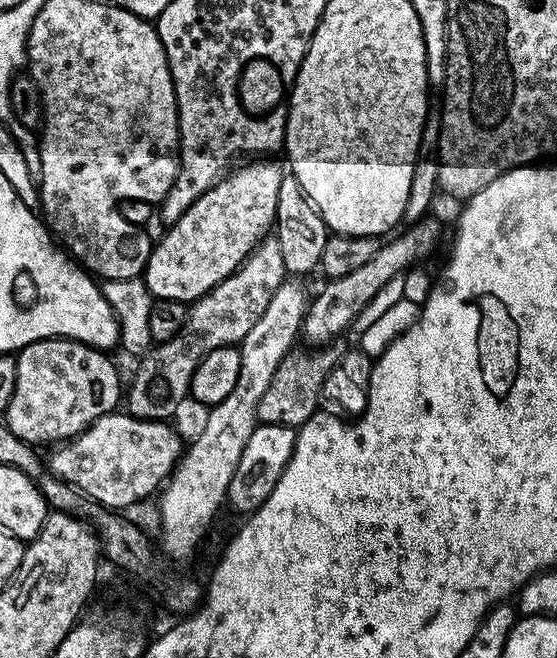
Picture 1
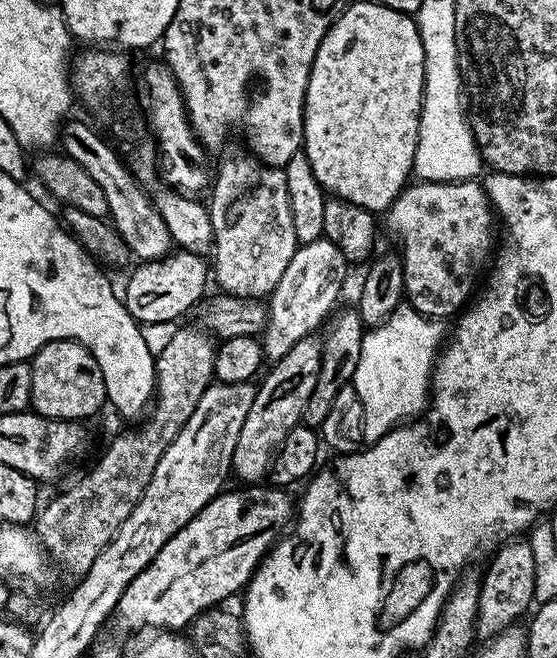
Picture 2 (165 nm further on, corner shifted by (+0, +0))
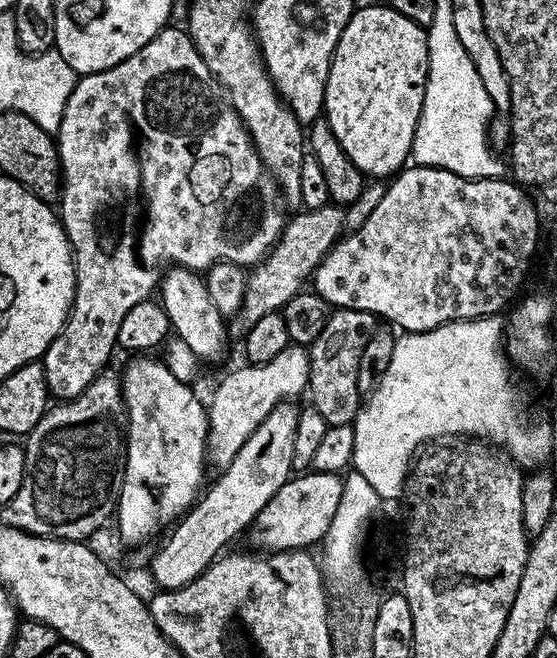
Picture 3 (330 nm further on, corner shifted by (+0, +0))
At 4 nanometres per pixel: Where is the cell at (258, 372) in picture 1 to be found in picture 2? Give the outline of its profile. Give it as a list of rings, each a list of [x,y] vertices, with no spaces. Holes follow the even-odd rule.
[[[321,238],[297,247],[294,258],[290,258],[290,266],[282,273],[282,282],[278,282],[267,301],[268,325],[263,330],[262,343],[269,361],[280,360],[282,354],[292,349],[294,342],[313,335],[316,327],[329,319],[328,311],[335,306],[348,271],[349,262],[342,258],[342,250],[338,250],[334,242]]]

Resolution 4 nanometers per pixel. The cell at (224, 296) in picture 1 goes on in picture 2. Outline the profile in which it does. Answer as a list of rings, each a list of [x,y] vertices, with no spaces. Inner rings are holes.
[[[232,152],[220,164],[220,169],[214,172],[214,179],[210,184],[212,201],[207,201],[206,207],[212,223],[212,248],[216,252],[216,264],[214,260],[214,284],[217,284],[221,293],[236,296],[239,300],[258,300],[271,297],[272,291],[282,282],[282,273],[286,266],[290,266],[290,258],[294,258],[297,250],[296,235],[294,234],[294,218],[290,218],[290,194],[286,191],[286,174],[283,168],[272,168],[269,164],[263,164],[255,156],[244,152]]]

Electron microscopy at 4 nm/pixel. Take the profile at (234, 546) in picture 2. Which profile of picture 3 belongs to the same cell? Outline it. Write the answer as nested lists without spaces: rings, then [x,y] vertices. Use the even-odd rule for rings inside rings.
[[[305,471],[303,474],[293,475],[266,506],[256,515],[250,529],[250,537],[257,544],[257,549],[267,550],[268,552],[286,552],[289,550],[308,550],[313,546],[319,545],[324,539],[324,535],[330,530],[330,521],[338,511],[338,501],[342,498],[343,479],[335,472],[314,472]]]

